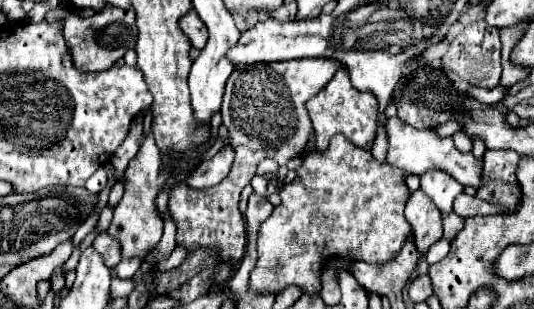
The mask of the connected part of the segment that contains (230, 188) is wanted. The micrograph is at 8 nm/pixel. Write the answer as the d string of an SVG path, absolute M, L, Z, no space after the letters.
M301 58L275 64L249 64L237 68L229 76L221 116L229 130L229 144L235 150L235 162L229 176L211 188L193 190L181 184L169 192L169 210L177 224L177 244L185 244L189 252L199 246L217 248L221 252L219 262L233 258L237 264L243 258L247 234L243 216L237 208L241 190L251 182L255 168L263 158L273 158L281 166L287 164L289 158L303 154L313 130L303 104L317 96L341 68L343 64L337 60Z

